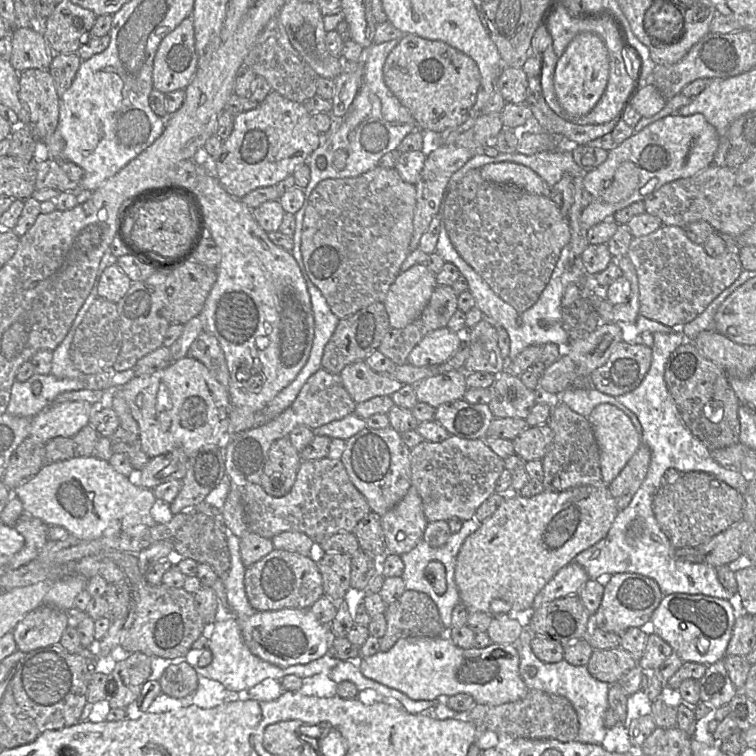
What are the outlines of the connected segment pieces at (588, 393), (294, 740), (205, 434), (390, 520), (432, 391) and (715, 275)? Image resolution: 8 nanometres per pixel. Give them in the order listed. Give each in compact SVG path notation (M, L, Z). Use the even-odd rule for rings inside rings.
M568 387L561 395L560 402L566 404L576 413L589 417L592 410L599 404L608 403L622 410L632 421L638 434L642 439L642 425L637 416L627 407L618 402L617 398L598 391L596 388L590 390Z
M300 720L281 721L266 727L263 736L263 746L271 754L282 754L288 750L300 747L304 742L304 734L298 734L304 723Z
M186 356L152 374L137 375L121 386L112 386L105 390L66 391L59 394L52 404L83 401L100 405L108 403L114 394L121 395L126 401L139 426L141 448L149 458L174 449L182 449L189 458L203 446L225 447L229 441L231 401L228 390L194 358Z
M411 485L403 499L381 516L386 552L402 555L421 540L427 526L421 497Z
M450 370L428 377L416 387L418 402L425 402L434 408L443 403L463 399L468 387L463 370Z
M673 225L633 237L626 256L637 272L640 314L674 329L694 320L744 270L739 250L740 247L731 248L719 257L712 257L702 245L692 242L683 228Z

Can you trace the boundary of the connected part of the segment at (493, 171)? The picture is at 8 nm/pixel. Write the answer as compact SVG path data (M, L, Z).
M512 162L492 163L480 169L482 177L492 183L513 185L529 193L550 196L551 187L532 169Z

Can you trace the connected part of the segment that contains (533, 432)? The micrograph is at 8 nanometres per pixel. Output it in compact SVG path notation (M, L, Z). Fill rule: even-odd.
M549 424L529 426L513 440L515 454L525 462L542 458L550 451L554 432Z

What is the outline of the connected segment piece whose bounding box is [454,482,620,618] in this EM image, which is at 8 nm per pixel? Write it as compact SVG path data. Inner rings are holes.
M608 484L585 485L565 491L544 490L535 496L524 497L510 492L497 510L463 542L455 566L455 583L460 602L467 611L479 611L496 616L532 615L532 604L539 591L564 566L582 551L605 538L620 512Z

